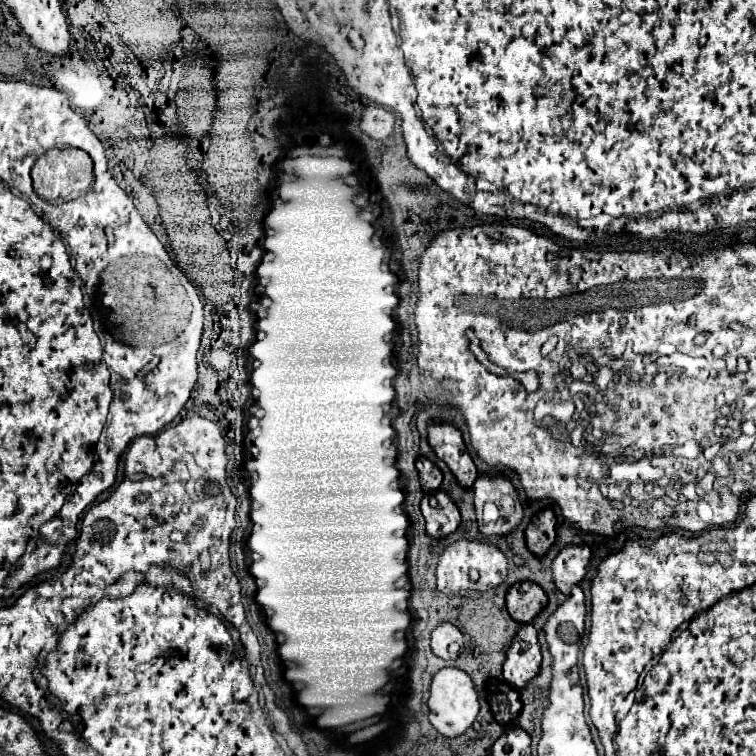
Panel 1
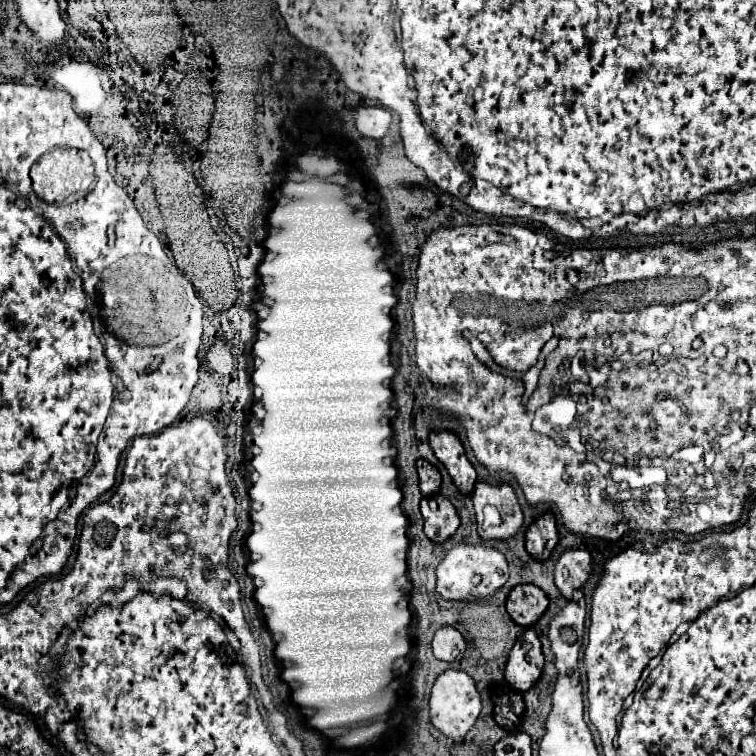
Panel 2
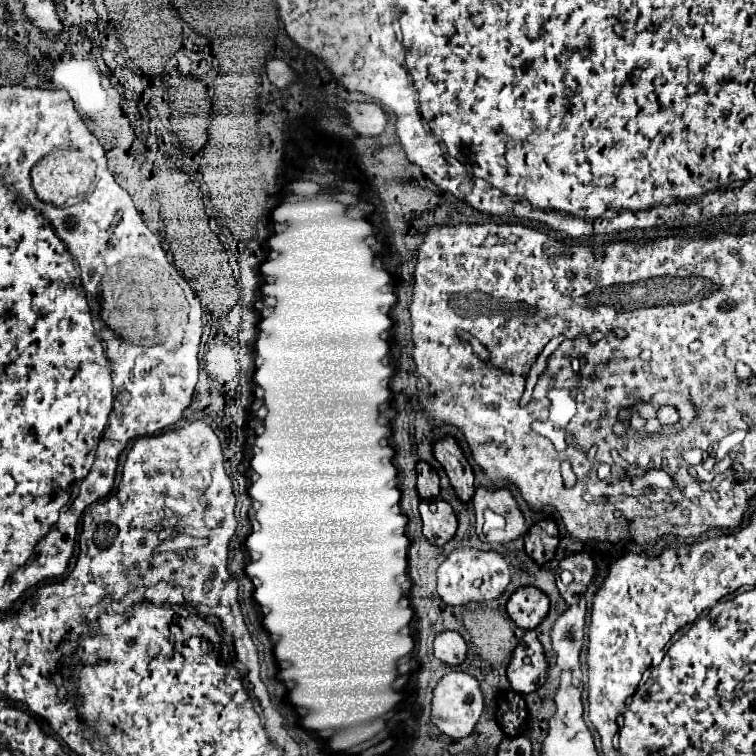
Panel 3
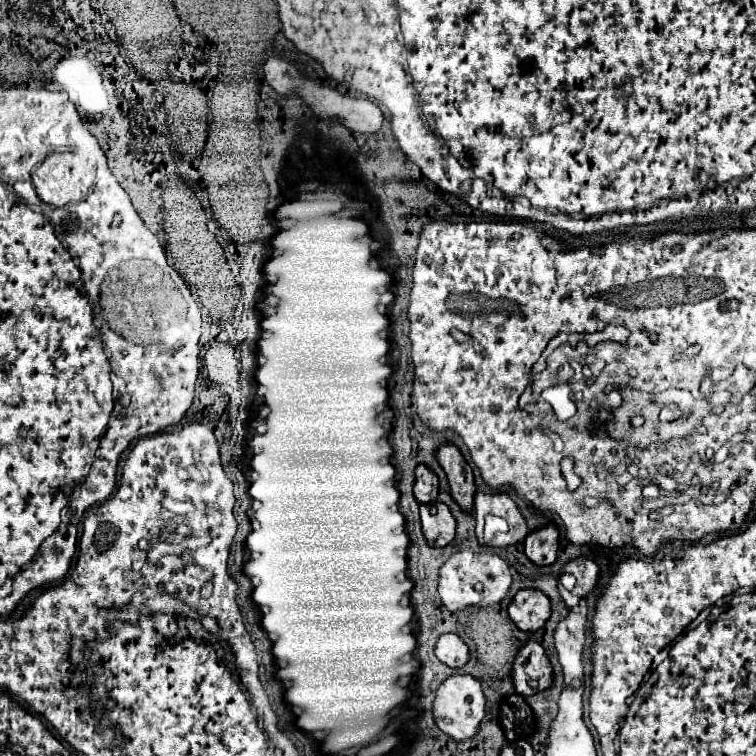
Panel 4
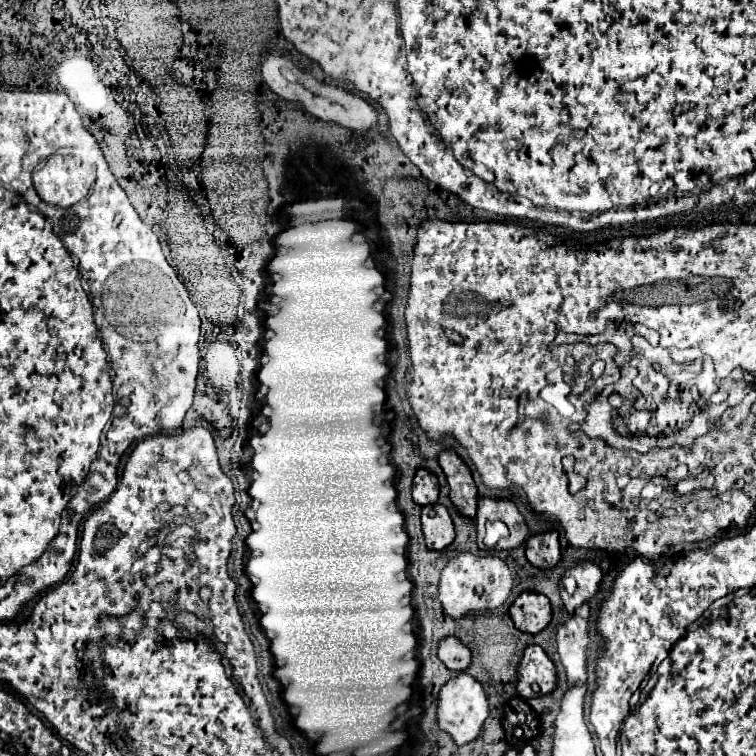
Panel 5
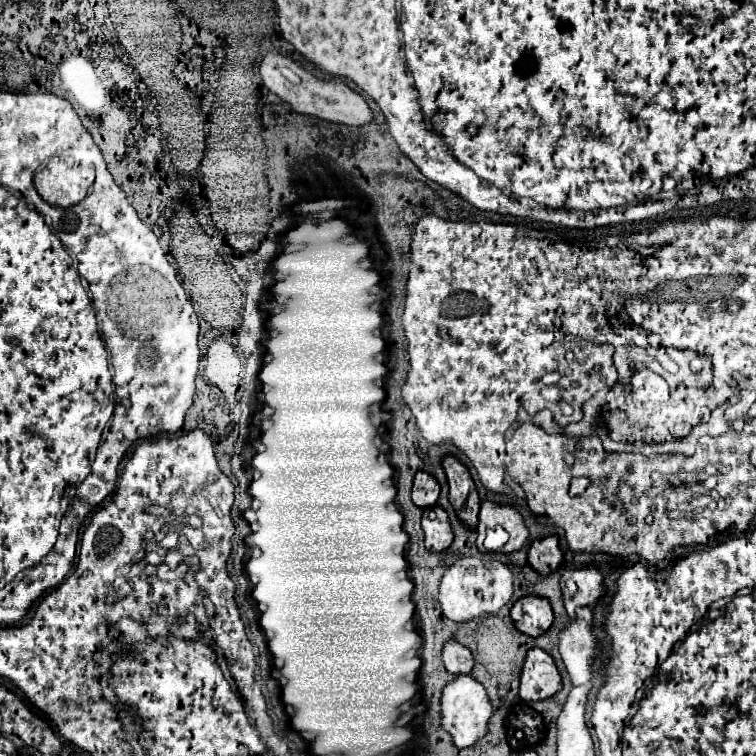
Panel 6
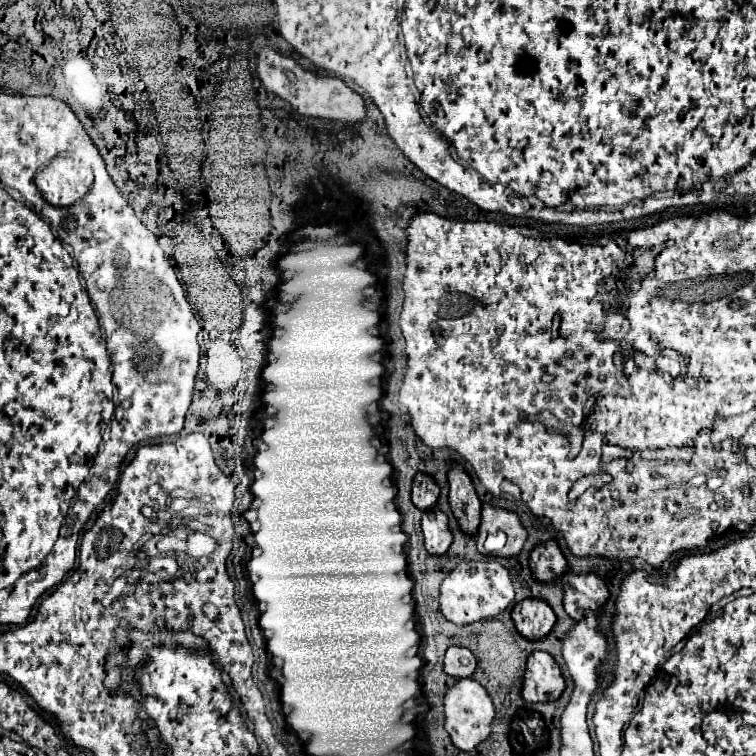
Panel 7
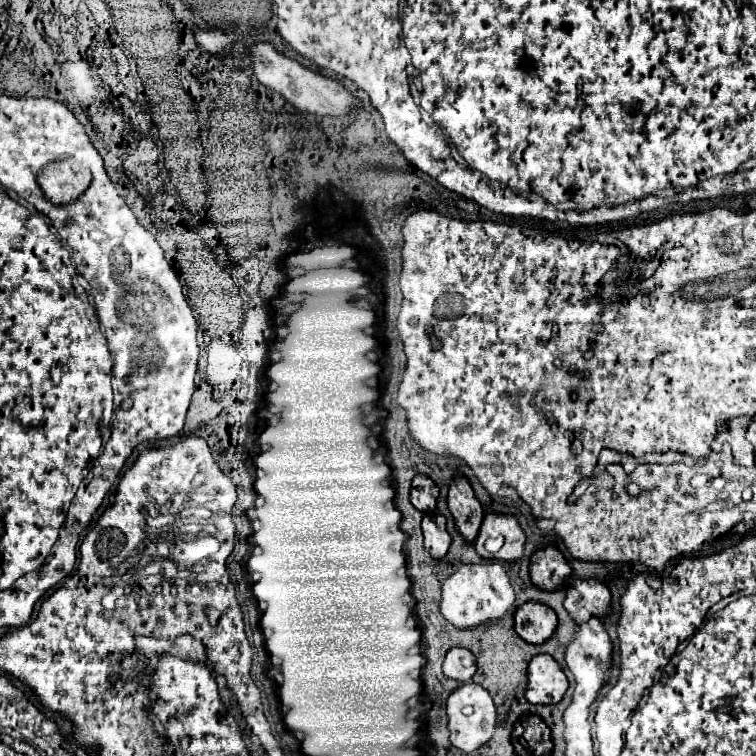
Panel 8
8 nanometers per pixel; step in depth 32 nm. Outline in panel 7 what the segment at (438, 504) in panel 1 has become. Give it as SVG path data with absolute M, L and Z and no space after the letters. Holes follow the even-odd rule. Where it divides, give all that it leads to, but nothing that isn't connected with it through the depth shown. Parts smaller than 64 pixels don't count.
M432 508L424 512L422 532L424 532L424 546L430 554L444 554L452 544L448 516L440 508Z

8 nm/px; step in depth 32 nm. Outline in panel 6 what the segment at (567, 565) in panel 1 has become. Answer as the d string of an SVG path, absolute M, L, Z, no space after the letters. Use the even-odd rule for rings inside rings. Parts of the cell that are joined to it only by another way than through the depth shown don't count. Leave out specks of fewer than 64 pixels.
M596 566L576 568L570 572L570 578L576 582L578 590L574 594L568 594L566 590L562 590L562 598L564 598L566 612L572 618L576 616L576 606L594 604L604 594L604 586L602 586L602 574L598 572Z

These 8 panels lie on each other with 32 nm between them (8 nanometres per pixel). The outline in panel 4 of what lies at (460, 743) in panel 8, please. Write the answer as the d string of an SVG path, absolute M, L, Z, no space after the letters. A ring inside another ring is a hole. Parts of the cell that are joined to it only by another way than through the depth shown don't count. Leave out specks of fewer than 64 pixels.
M450 674L436 690L436 698L434 698L434 722L436 726L448 734L450 738L454 738L456 742L460 740L468 740L476 734L480 720L484 718L486 712L486 698L482 694L480 688L480 680L476 680L470 674Z

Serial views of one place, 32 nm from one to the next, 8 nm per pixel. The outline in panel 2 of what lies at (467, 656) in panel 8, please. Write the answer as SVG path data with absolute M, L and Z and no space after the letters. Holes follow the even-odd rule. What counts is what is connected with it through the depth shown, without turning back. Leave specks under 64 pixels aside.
M442 626L434 632L432 650L434 650L436 658L446 660L446 662L456 662L464 654L466 642L464 642L462 634L456 628Z

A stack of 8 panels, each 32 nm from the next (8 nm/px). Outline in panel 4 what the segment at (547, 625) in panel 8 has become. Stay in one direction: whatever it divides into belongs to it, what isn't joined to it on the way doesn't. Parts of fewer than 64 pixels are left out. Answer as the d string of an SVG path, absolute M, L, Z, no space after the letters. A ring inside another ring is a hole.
M534 588L518 590L512 602L508 604L510 618L524 632L536 632L538 628L542 628L544 620L548 620L548 612L550 612L548 596Z

